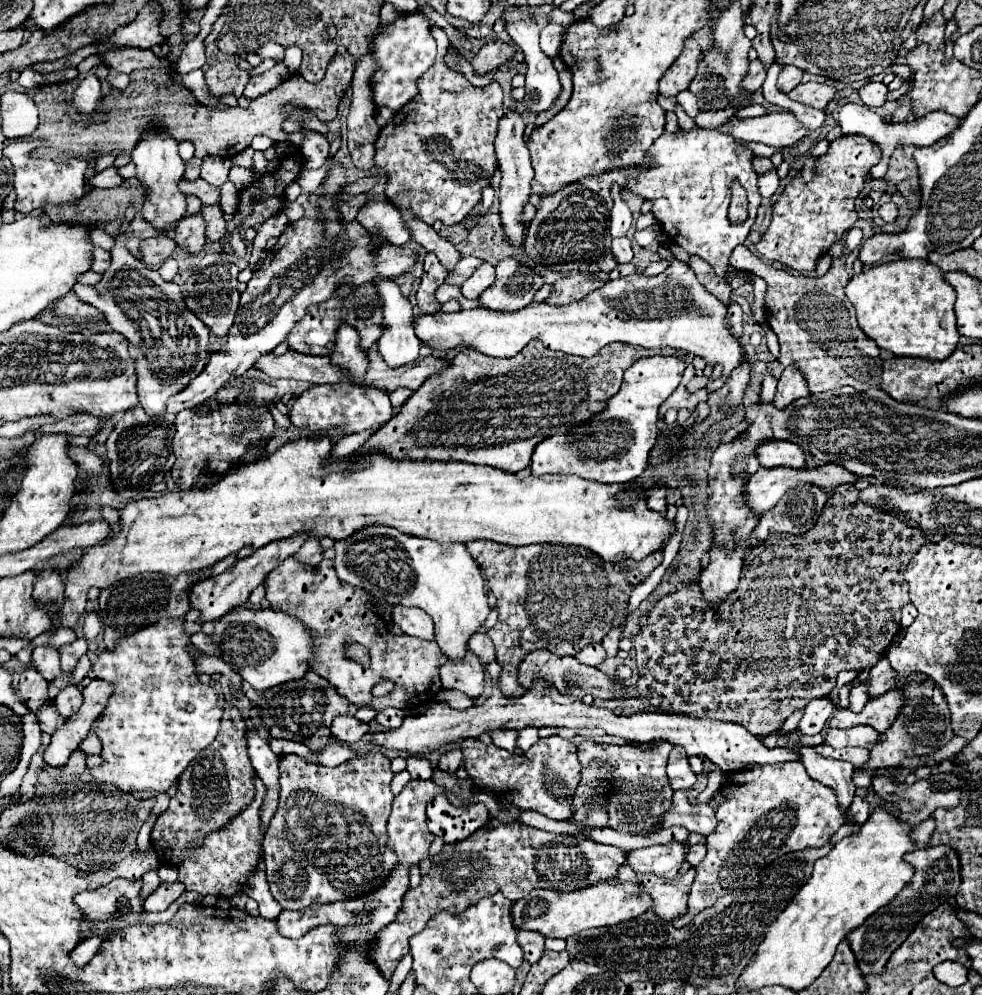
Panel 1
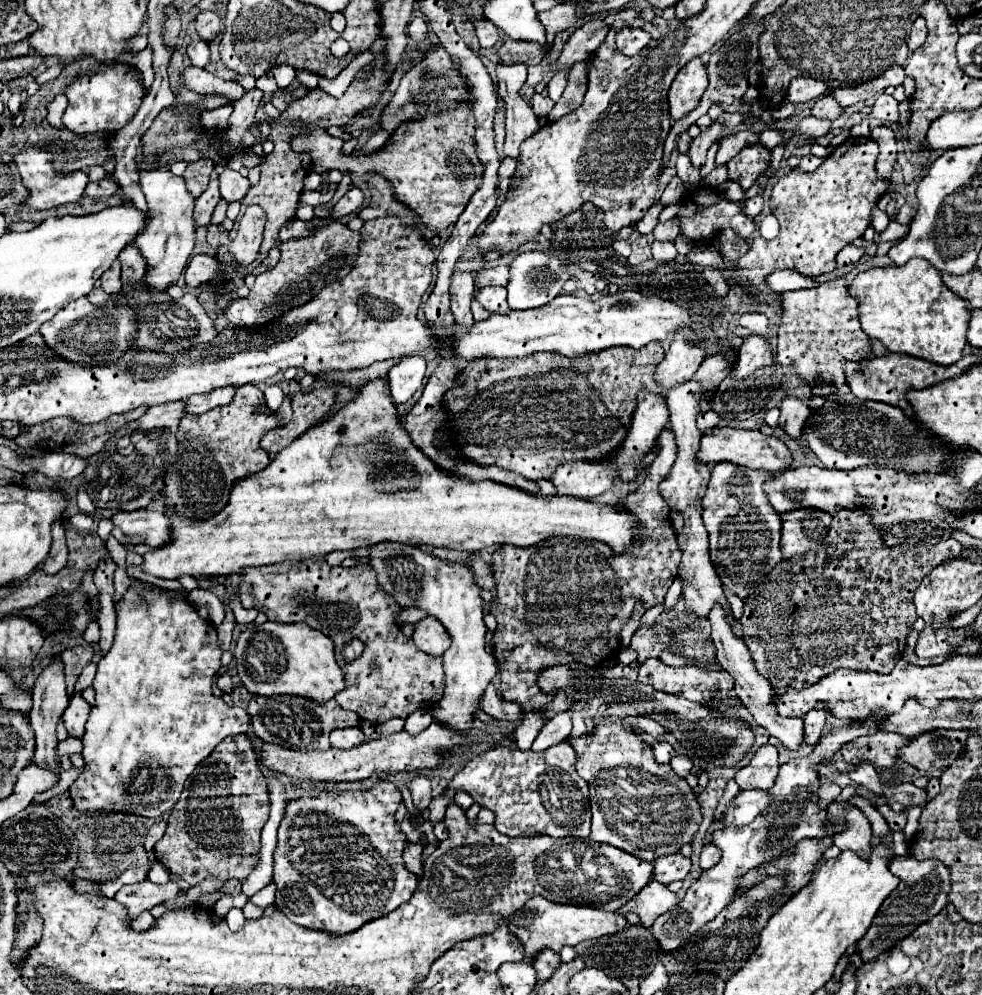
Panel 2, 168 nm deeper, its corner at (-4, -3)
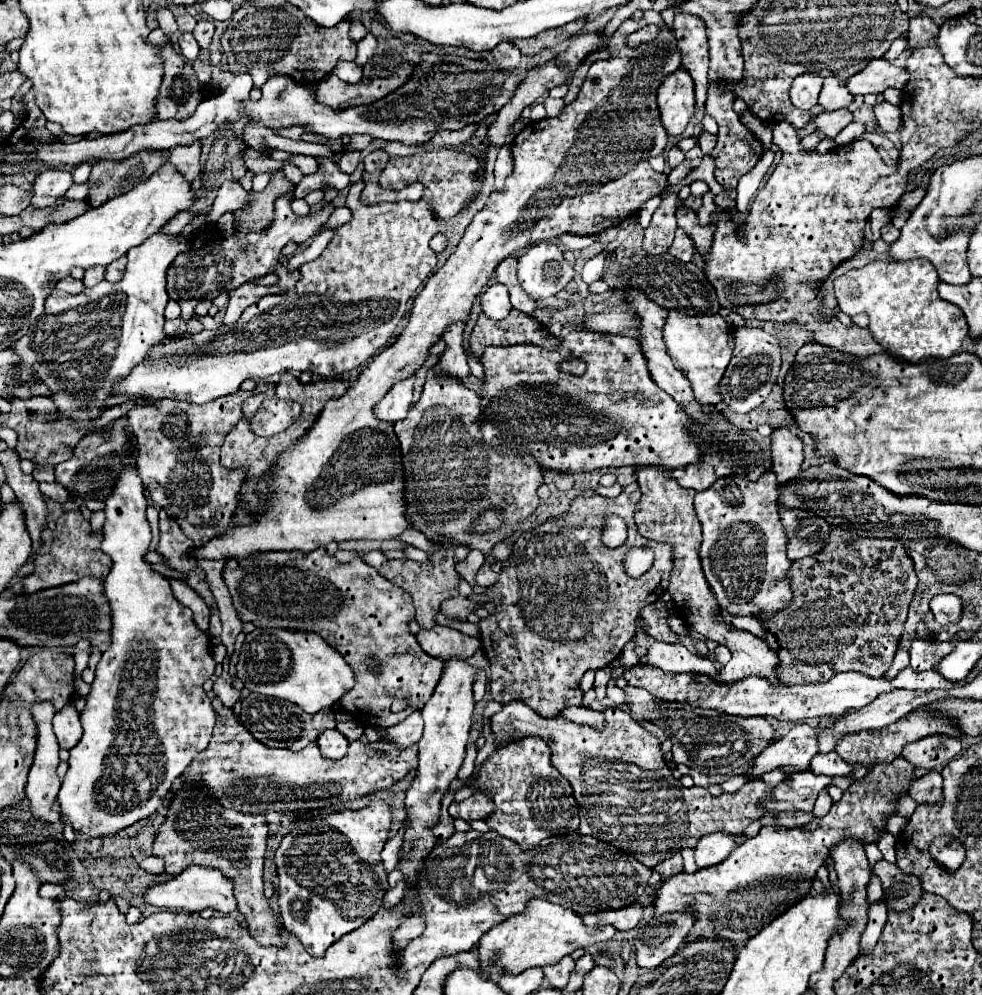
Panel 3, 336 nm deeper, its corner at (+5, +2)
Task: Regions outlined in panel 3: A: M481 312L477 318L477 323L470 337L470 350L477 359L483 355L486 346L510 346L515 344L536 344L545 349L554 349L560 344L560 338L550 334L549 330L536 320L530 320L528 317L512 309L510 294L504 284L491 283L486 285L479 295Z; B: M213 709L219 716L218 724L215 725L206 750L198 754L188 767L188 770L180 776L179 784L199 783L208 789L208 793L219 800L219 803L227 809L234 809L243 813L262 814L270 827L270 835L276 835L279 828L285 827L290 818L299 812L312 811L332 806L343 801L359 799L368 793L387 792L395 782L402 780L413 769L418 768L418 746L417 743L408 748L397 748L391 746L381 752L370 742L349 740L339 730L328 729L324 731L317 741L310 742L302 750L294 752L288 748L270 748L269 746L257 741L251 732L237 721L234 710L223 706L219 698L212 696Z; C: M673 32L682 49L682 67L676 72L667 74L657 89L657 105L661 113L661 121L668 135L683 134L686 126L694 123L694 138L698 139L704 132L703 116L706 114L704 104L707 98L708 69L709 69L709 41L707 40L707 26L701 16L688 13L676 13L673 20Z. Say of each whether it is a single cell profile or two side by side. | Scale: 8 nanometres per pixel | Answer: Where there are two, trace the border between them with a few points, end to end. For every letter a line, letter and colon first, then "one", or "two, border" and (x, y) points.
A: two, border (512, 309), (503, 319), (497, 320), (487, 316), (483, 311)
B: two, border (317, 741), (316, 743), (321, 753), (331, 759), (338, 758), (346, 752), (349, 742)
C: two, border (682, 66), (693, 81), (695, 108), (692, 121)

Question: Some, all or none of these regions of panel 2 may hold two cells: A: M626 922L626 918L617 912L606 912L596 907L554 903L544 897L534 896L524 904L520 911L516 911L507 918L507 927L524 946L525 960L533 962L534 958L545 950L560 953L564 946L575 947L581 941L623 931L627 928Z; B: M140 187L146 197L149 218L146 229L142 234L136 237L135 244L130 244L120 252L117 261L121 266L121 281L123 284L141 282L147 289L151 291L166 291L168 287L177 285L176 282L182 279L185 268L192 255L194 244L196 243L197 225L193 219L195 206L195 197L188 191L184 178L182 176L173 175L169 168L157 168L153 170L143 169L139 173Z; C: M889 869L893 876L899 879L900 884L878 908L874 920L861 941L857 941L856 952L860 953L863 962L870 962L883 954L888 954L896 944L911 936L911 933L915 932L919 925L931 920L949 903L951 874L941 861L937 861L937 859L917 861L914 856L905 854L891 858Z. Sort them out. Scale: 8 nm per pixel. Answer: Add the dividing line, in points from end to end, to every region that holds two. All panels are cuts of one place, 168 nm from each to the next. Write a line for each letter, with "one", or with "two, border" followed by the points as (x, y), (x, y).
A: one
B: two, border (134, 245), (140, 253), (144, 264), (141, 281)
C: one

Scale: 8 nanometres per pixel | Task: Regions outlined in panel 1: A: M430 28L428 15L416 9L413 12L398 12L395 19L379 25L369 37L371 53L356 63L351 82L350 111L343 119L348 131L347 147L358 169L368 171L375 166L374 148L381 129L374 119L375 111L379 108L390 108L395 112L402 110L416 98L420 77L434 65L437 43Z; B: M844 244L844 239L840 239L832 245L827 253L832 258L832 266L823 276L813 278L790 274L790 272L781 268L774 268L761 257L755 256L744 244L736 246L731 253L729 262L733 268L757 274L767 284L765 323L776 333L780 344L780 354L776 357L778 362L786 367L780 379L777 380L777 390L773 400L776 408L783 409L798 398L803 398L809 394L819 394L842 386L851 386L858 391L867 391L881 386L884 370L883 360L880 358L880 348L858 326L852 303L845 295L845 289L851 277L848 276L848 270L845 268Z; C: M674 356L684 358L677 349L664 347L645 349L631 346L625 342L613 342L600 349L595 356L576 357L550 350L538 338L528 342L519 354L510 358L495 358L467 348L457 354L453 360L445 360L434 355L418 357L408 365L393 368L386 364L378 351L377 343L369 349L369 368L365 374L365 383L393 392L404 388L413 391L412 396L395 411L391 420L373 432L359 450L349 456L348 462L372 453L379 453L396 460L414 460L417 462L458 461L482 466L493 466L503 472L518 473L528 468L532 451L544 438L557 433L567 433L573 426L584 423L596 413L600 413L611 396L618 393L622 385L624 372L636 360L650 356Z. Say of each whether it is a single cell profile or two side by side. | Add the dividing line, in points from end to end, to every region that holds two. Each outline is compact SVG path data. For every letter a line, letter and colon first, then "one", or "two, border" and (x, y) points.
A: two, border (371, 53), (375, 66), (370, 75), (368, 88), (370, 101), (376, 109)
B: two, border (786, 367), (793, 364), (800, 370), (810, 393)
C: two, border (451, 360), (442, 371), (428, 377), (413, 391)

